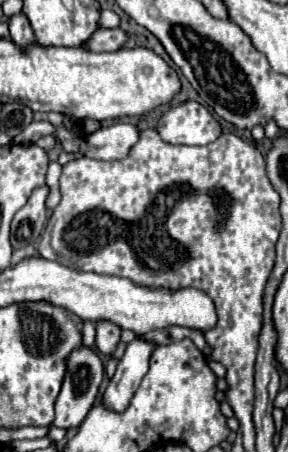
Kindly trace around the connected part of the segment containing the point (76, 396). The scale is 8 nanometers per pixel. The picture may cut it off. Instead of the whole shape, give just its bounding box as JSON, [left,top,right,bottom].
[52,346,104,430]

